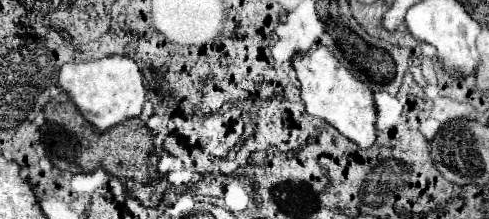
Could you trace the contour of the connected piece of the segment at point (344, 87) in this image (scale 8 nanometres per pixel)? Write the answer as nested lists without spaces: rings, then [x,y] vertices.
[[[318,47],[316,51],[300,53],[292,61],[300,89],[302,89],[302,101],[306,103],[306,111],[314,117],[320,117],[328,121],[332,127],[336,127],[344,137],[352,139],[358,147],[368,149],[374,139],[374,119],[376,119],[376,107],[372,99],[372,91],[366,83],[362,83],[352,71],[348,71],[328,47]]]

